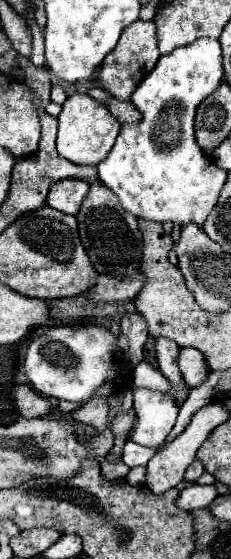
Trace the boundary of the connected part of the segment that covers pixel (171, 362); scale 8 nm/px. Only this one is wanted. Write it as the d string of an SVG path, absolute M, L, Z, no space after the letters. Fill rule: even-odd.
M168 338L156 340L156 358L158 358L158 364L160 364L160 372L172 382L174 390L178 392L178 402L184 402L186 392L190 388L184 384L184 378L178 370L178 350L180 348L174 340L168 340Z

